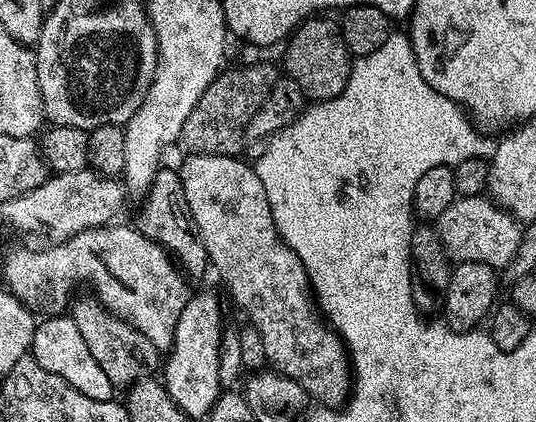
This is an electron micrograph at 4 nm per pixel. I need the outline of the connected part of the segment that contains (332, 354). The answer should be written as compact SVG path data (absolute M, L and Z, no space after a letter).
M196 154L195 156L187 155L186 161L183 162L182 168L177 169L178 177L180 182L184 186L184 198L188 198L188 210L192 214L194 219L194 228L198 232L198 237L204 242L204 250L206 251L206 259L211 269L215 268L218 271L220 279L226 283L226 288L230 291L230 296L234 299L234 304L239 308L240 311L246 312L249 327L255 328L258 333L262 336L264 342L264 354L266 355L269 367L280 375L286 375L290 379L294 379L299 386L301 386L307 397L313 398L314 396L319 405L326 406L338 406L347 399L348 388L347 385L338 384L338 376L347 375L348 372L348 357L344 351L344 345L338 338L337 332L331 330L317 303L316 297L310 286L310 279L308 274L304 270L304 266L300 262L298 257L293 250L290 249L284 241L282 241L281 234L276 230L274 225L274 219L272 218L272 210L270 209L270 203L268 202L268 194L264 190L264 182L260 182L258 177L257 167L248 165L242 161L242 158L238 156L221 156L220 154Z

